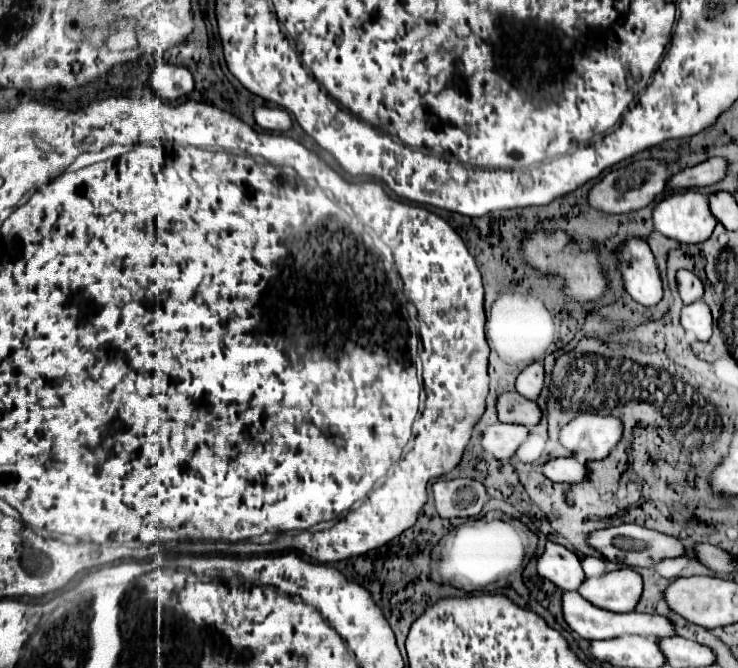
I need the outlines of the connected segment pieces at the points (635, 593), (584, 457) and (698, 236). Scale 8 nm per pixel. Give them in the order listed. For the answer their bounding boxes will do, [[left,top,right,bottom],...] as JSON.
[[577,568,641,612],[559,414,621,462],[653,190,717,244]]

